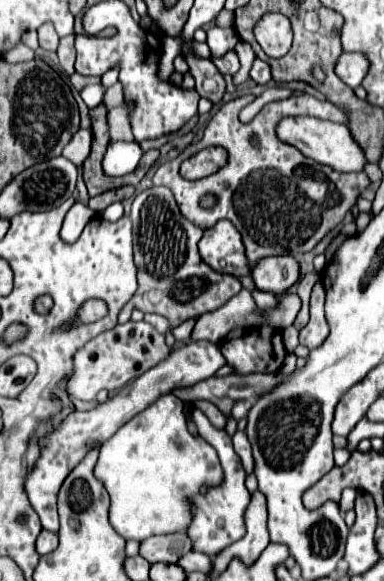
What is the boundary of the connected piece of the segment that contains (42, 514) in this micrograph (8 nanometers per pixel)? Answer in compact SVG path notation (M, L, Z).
M196 341L188 343L180 349L174 349L162 363L154 365L146 373L142 373L138 379L130 381L126 387L122 387L116 395L112 395L108 401L98 403L90 411L72 411L56 429L52 429L46 437L40 439L40 459L32 467L32 471L26 477L24 489L30 499L30 505L38 513L42 527L48 531L58 531L58 491L68 473L86 457L88 449L100 447L106 439L110 439L120 425L124 425L128 419L132 419L136 413L144 411L148 405L152 405L160 395L170 393L176 387L188 387L202 379L212 377L220 367L224 367L224 355L220 353L218 345L212 345L208 341Z

